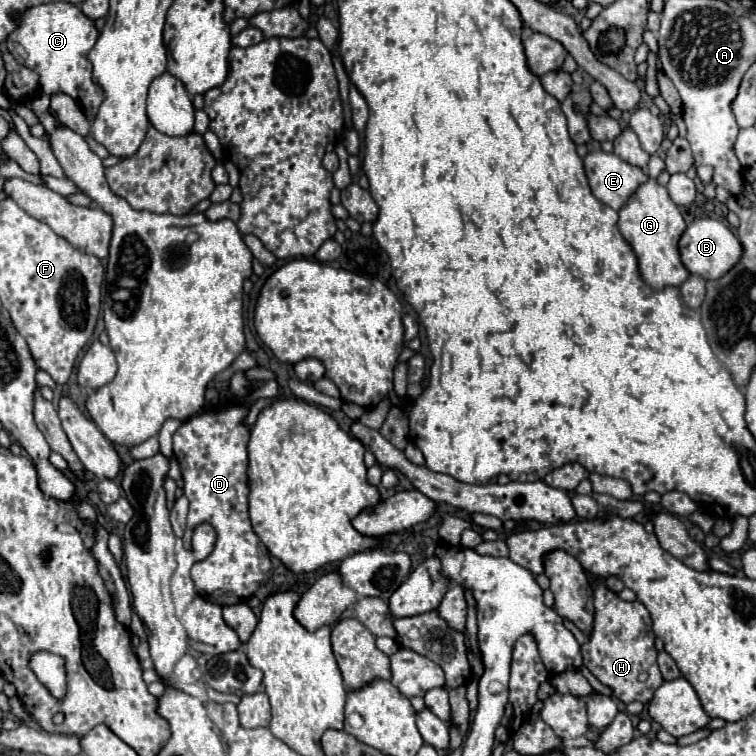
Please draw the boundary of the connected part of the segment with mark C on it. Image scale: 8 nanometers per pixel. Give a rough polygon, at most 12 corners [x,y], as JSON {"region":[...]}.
{"region":[[72,3],[20,15],[7,39],[46,95],[94,119],[104,93],[86,53],[98,29]]}

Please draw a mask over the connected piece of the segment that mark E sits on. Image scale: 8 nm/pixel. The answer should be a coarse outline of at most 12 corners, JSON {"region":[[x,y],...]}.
{"region":[[604,151],[584,169],[592,195],[618,211],[648,179],[642,169]]}

